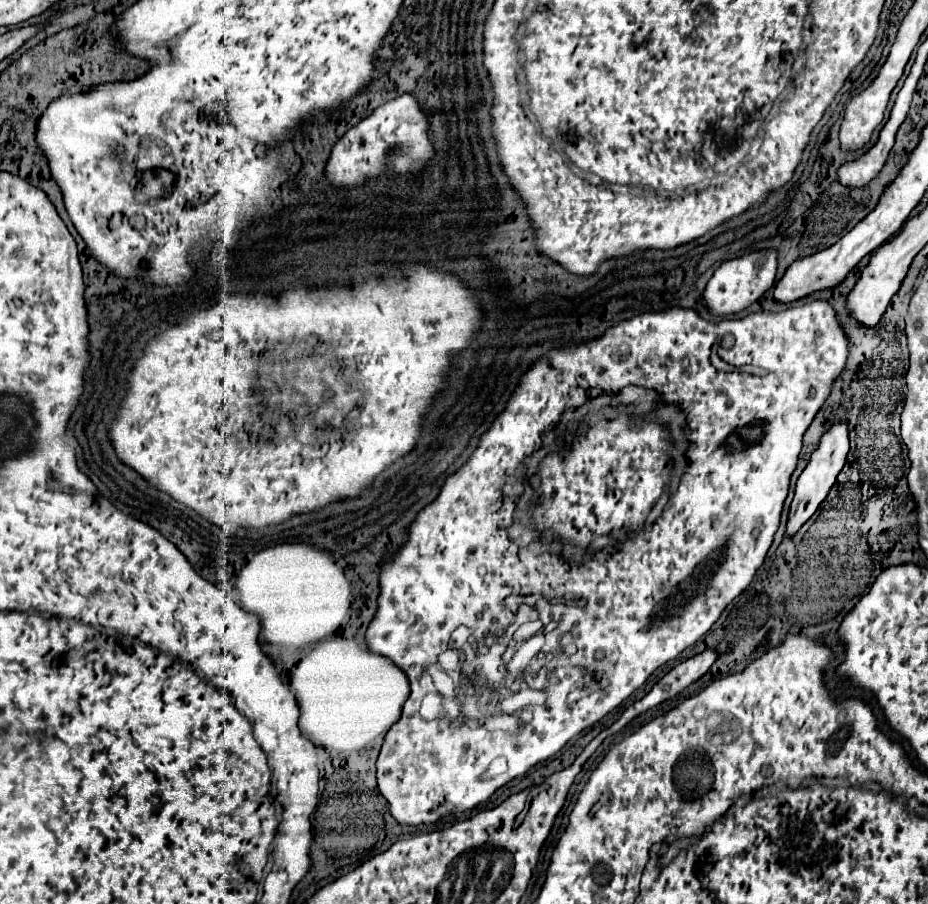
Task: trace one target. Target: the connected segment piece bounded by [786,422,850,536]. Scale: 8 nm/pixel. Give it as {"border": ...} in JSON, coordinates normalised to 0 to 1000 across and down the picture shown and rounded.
{"border":[[[912,467],[899,469],[890,480],[886,480],[884,491],[881,491],[881,496],[875,500],[871,515],[869,515],[866,522],[860,527],[858,542],[856,542],[856,553],[853,553],[851,569],[849,569],[849,586],[847,586],[849,593],[851,593],[851,591],[858,591],[860,584],[862,584],[866,577],[871,577],[871,573],[873,573],[873,571],[881,564],[881,560],[888,555],[888,551],[892,549],[894,540],[897,540],[899,533],[901,533],[903,522],[905,522],[907,515],[912,513],[914,498],[916,498],[916,489],[914,489],[914,469],[912,469]]]}

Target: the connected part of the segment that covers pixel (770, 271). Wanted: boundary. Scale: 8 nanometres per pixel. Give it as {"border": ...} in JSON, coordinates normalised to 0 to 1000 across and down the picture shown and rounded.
{"border":[[[823,277],[823,279],[813,279],[804,281],[800,285],[780,290],[769,305],[765,308],[761,321],[759,321],[759,336],[761,341],[776,352],[787,352],[800,343],[804,343],[808,336],[817,334],[823,323],[828,323],[834,316],[834,305],[836,305],[836,292],[838,292],[838,281],[834,277]]]}

